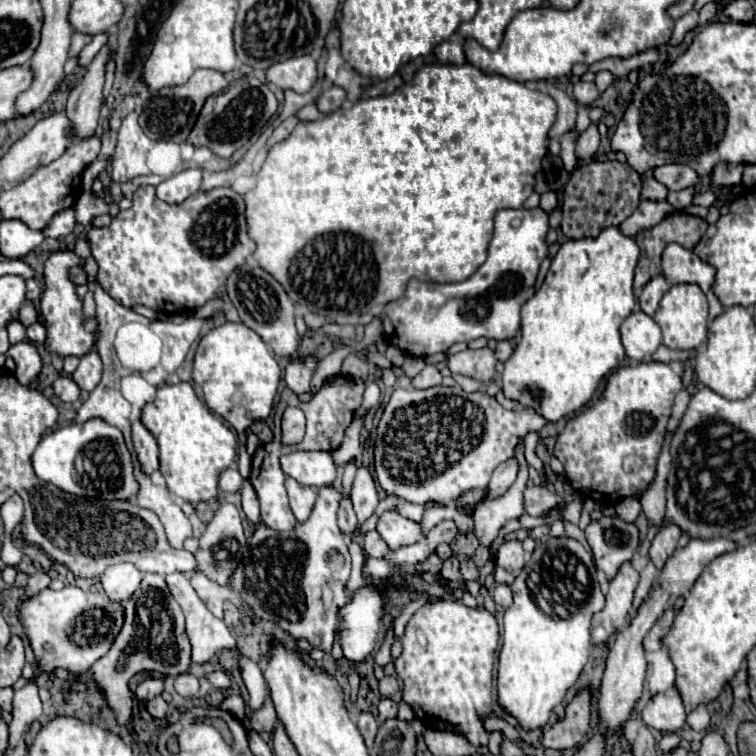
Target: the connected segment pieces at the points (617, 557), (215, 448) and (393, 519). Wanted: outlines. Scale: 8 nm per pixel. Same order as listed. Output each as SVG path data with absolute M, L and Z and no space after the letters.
M604 516L588 524L586 540L592 548L596 566L612 580L620 564L634 556L638 548L638 528L620 518Z
M180 382L180 384L172 384L172 386L160 386L156 398L144 406L142 422L144 422L144 426L148 426L148 430L152 430L152 434L158 440L158 446L160 446L160 472L164 474L164 478L168 482L168 490L172 494L180 496L182 500L194 502L194 504L216 500L220 496L218 478L234 462L238 440L236 440L236 434L232 434L232 430L228 426L224 426L224 420L220 416L212 414L198 400L194 388L188 382Z
M387 510L380 514L376 532L382 536L382 540L388 544L390 550L398 550L400 546L414 544L422 538L420 524L402 518L398 512Z

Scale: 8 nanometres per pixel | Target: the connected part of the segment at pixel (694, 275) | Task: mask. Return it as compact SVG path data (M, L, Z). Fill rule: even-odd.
M672 244L668 246L668 250L664 250L662 274L670 284L698 284L704 292L708 292L714 284L716 270L708 262L700 260L692 250Z

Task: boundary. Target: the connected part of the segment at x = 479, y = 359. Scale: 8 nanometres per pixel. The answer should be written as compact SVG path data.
M478 348L478 350L462 350L448 358L448 368L452 374L464 374L476 378L480 382L488 382L496 374L496 356L494 350Z

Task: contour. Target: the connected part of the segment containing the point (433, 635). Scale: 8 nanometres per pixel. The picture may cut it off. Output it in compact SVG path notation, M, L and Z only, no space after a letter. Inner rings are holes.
M456 600L430 602L430 604L424 604L410 618L410 622L406 626L406 632L404 632L404 638L402 638L402 646L404 646L402 656L394 664L396 664L398 678L402 678L402 682L404 682L402 700L406 704L410 704L410 708L416 712L416 718L430 730L450 730L450 732L466 736L470 740L470 744L474 744L474 746L486 746L488 738L490 738L490 732L484 728L484 718L494 718L494 710L492 710L492 664L494 664L494 652L498 648L498 620L496 620L496 616L492 616L486 608L468 608L468 606L464 606L462 602L456 602Z

